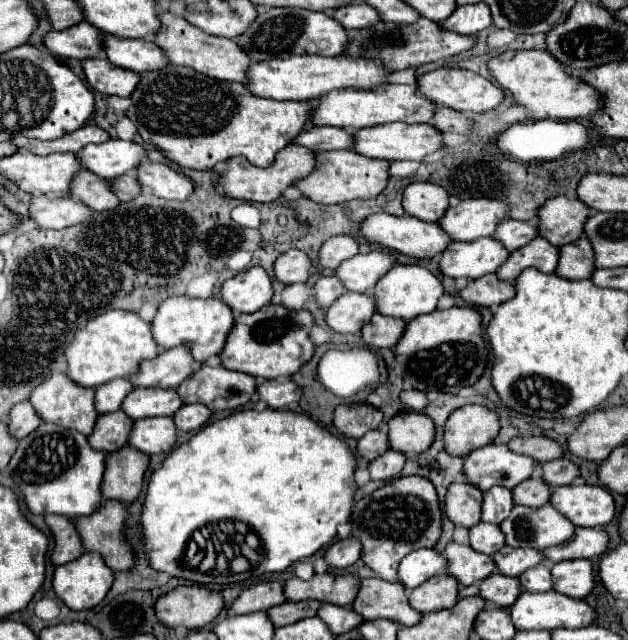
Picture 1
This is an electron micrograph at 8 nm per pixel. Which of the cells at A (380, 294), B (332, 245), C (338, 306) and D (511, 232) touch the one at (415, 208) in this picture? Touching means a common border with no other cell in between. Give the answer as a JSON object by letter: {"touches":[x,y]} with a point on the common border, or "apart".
{"A":"apart","B":"apart","C":"apart","D":"apart"}

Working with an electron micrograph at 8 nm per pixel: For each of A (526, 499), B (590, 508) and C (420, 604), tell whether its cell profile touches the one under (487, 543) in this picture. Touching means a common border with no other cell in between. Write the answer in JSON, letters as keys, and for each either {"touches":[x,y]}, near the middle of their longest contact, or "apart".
{"A":"apart","B":"apart","C":"apart"}

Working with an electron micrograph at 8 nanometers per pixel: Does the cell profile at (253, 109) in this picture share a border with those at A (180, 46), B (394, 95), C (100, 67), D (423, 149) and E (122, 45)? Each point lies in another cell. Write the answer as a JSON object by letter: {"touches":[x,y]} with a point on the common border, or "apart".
{"A":{"touches":[206,74]},"B":{"touches":[309,114]},"C":{"touches":[136,85]},"D":"apart","E":{"touches":[155,70]}}

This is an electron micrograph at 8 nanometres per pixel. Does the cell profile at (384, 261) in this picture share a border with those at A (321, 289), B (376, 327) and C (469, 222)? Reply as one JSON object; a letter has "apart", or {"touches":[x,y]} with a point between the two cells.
{"A":{"touches":[340,281]},"B":"apart","C":"apart"}

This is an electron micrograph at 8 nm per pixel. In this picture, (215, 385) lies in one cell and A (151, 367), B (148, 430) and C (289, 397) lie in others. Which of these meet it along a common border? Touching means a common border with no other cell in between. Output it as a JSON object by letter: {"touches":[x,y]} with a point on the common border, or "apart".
{"A":{"touches":[183,379]},"B":"apart","C":{"touches":[255,388]}}

